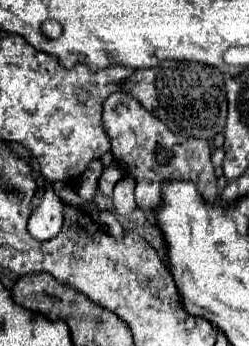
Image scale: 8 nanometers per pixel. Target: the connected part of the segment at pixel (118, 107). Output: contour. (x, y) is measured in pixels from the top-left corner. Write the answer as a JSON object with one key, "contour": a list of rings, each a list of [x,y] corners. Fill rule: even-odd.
{"contour":[[[115,92],[103,102],[103,128],[109,132],[111,154],[115,162],[121,162],[129,174],[137,178],[135,200],[143,208],[147,220],[155,224],[155,210],[161,206],[161,186],[167,178],[177,174],[181,180],[191,180],[197,184],[201,196],[207,202],[215,202],[217,176],[211,162],[209,142],[205,138],[187,138],[171,132],[159,118],[147,112],[131,94]]]}

